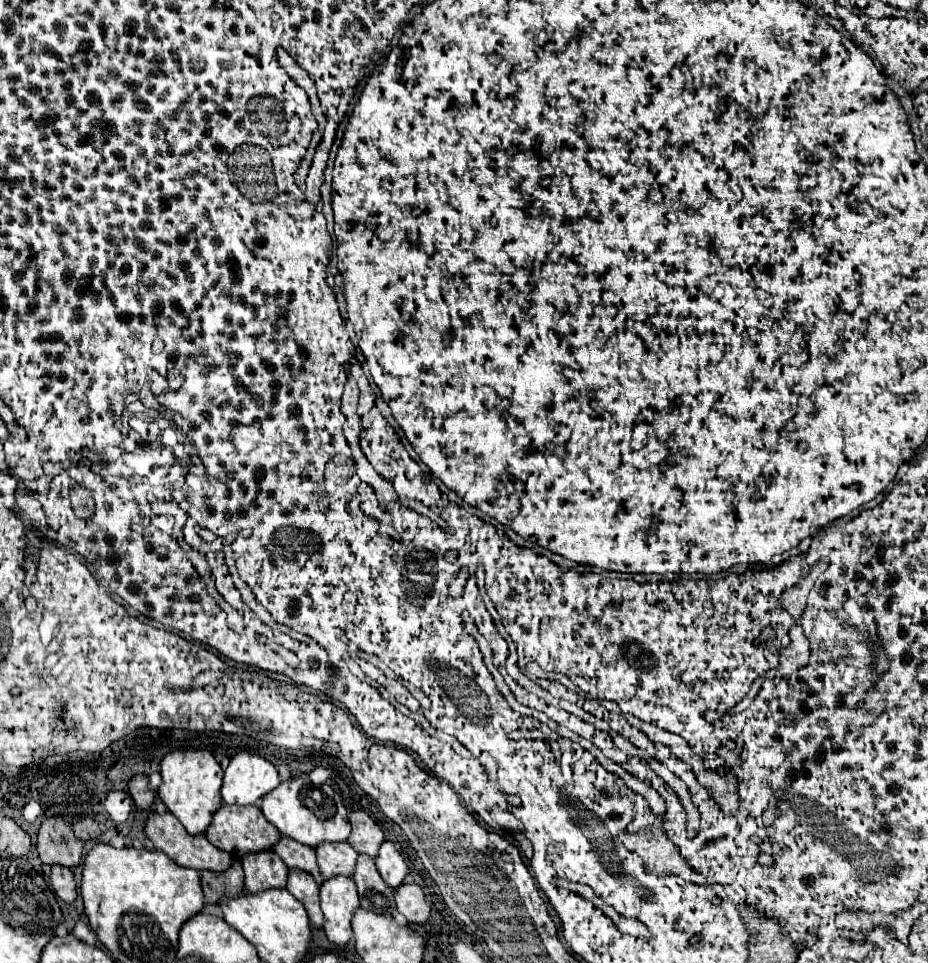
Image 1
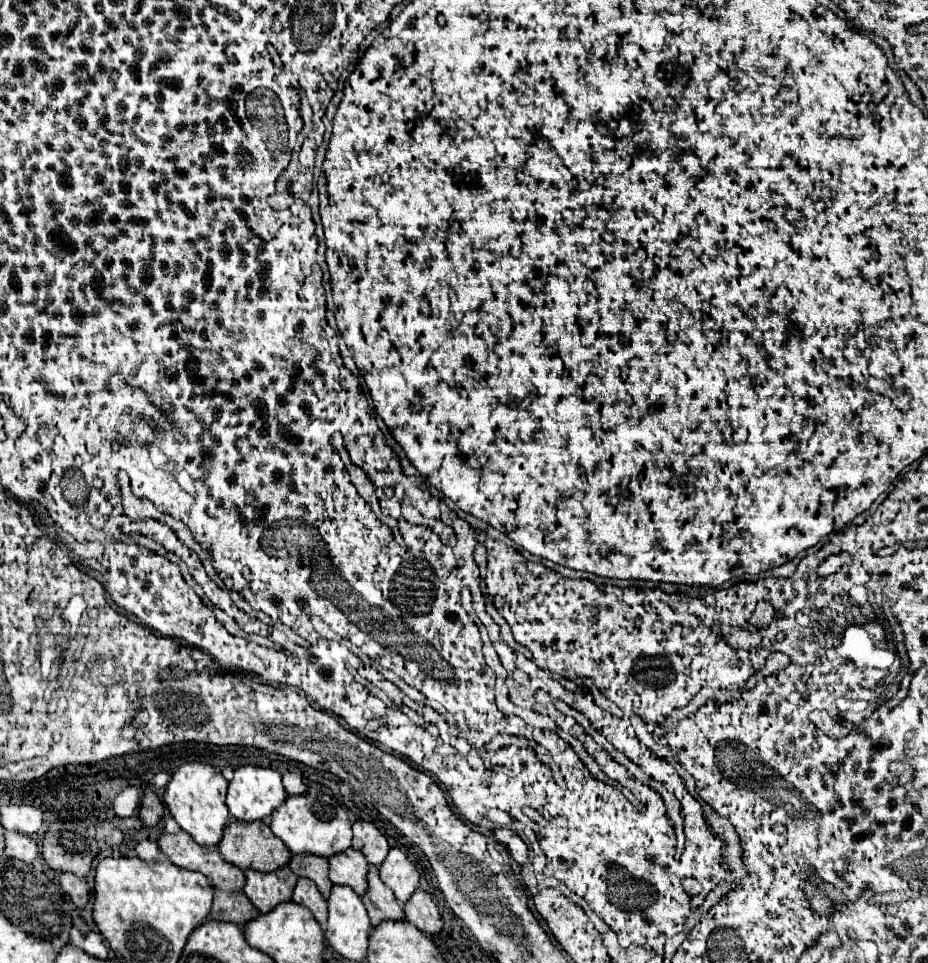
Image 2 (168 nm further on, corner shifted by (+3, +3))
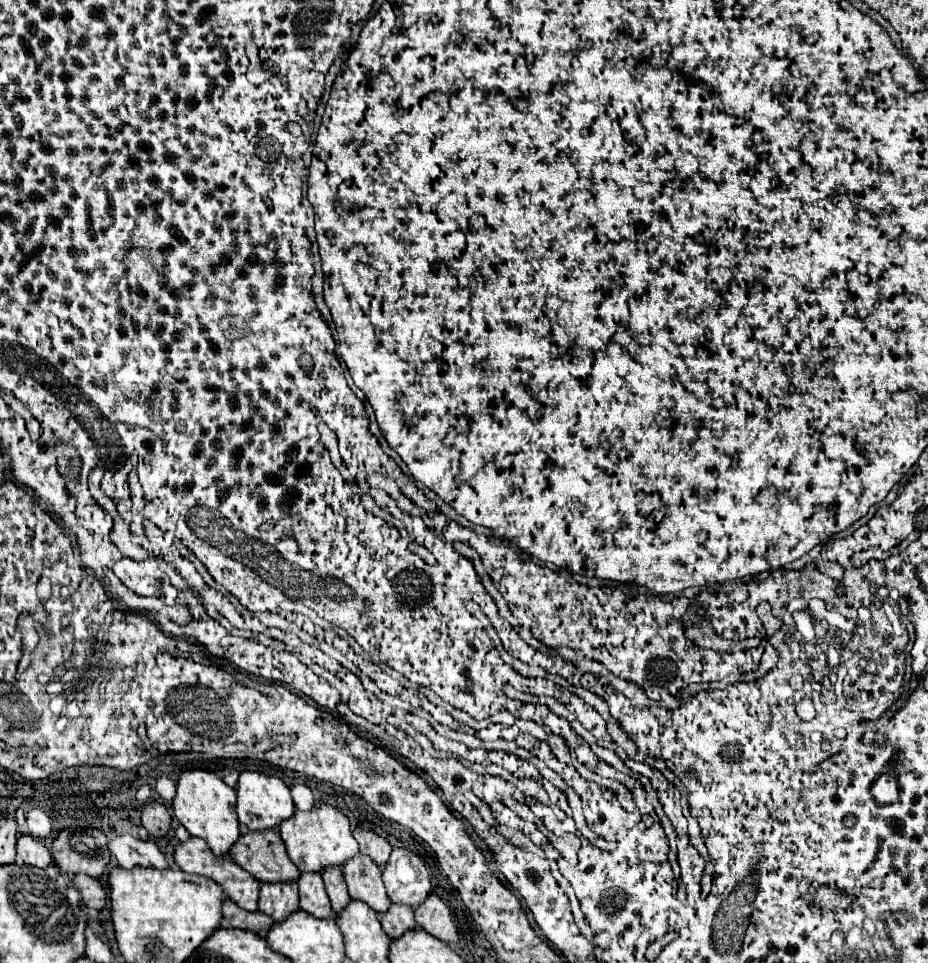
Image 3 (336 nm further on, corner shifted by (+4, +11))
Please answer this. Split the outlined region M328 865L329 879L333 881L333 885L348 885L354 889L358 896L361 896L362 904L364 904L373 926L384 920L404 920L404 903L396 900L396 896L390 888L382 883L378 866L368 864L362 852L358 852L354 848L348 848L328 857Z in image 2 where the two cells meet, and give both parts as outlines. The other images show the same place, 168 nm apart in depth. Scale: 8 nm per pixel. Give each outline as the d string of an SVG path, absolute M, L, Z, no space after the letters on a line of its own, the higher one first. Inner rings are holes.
M348 848L328 857L329 879L333 885L348 885L358 896L367 888L368 861L362 852Z
M368 865L367 888L361 900L373 926L384 920L404 920L404 903L396 900L390 888L382 883L376 865Z

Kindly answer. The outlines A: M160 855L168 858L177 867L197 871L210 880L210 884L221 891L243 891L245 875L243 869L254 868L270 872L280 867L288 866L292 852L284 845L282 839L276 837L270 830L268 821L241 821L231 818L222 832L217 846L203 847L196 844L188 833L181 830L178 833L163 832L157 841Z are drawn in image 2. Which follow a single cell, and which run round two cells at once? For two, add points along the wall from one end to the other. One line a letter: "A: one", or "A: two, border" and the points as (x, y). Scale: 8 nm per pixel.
A: two, border (217, 846), (217, 852), (225, 860), (236, 864), (242, 869)

